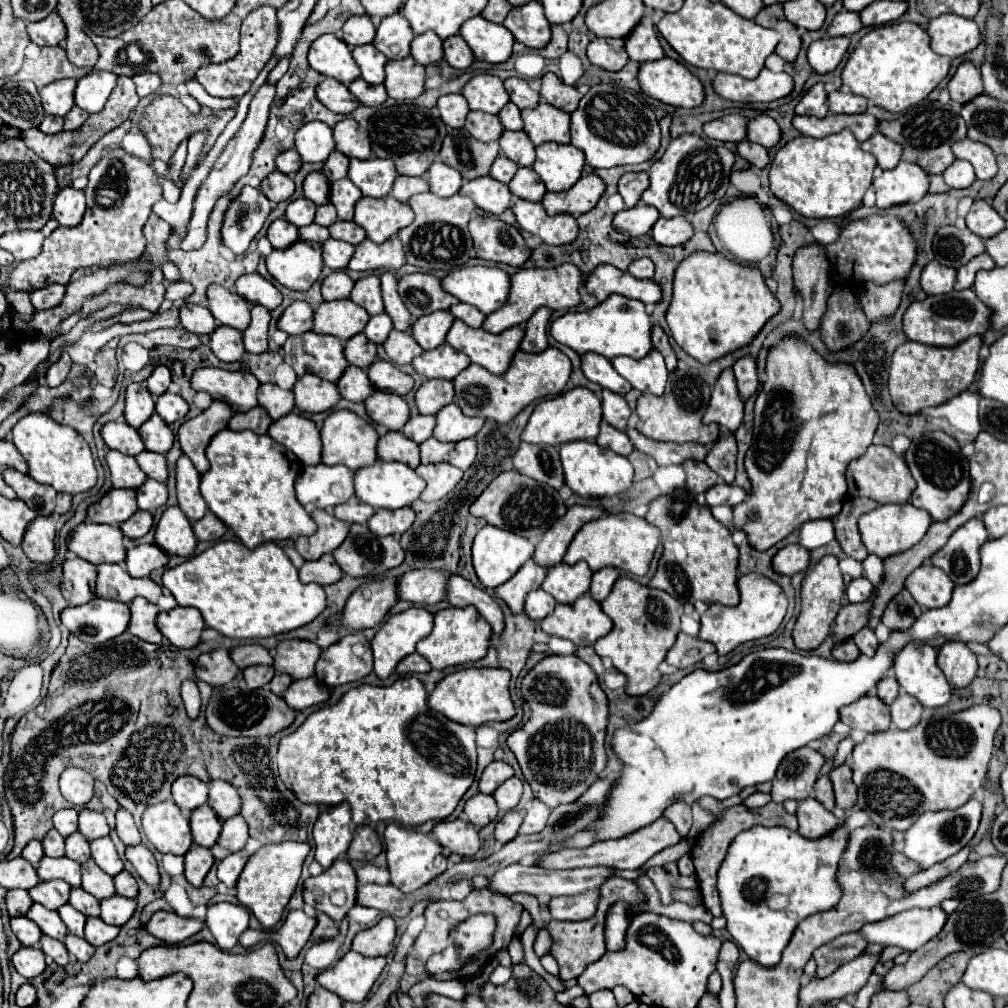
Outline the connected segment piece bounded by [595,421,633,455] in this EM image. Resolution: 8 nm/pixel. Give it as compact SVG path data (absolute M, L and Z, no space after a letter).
M605 421L601 423L601 431L599 431L595 443L597 443L599 447L613 449L613 451L619 453L619 455L629 455L629 453L633 451L633 445L631 445L629 437L627 437L623 431L619 431L619 429L613 429L613 427L607 425Z

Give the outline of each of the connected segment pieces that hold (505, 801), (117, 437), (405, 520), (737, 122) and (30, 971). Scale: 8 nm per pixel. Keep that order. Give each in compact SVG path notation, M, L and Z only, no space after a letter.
M511 777L507 783L503 783L501 787L495 789L493 797L497 801L497 807L501 813L507 813L511 809L517 807L519 799L521 799L521 793L523 793L523 785L517 777Z
M125 421L105 423L101 429L101 437L109 449L117 449L125 455L137 455L137 453L145 451L145 445L143 445L137 429L133 429Z
M411 507L403 509L377 509L375 515L367 521L369 529L375 535L401 535L405 533L415 519L415 511Z
M723 115L703 125L703 133L717 141L731 141L739 143L745 139L747 119L743 115Z
M21 947L11 957L11 963L19 975L23 975L25 979L31 979L45 969L45 955L39 947Z

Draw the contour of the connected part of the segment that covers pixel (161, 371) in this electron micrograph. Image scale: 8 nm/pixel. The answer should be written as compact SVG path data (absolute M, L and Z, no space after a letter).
M157 365L153 369L153 373L149 375L149 379L147 379L147 389L153 395L153 399L157 399L161 393L165 393L165 389L169 387L169 383L171 383L169 369L165 365Z

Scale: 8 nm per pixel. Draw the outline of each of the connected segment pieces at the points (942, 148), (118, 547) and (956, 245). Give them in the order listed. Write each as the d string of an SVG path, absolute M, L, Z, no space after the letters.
M923 99L919 105L903 111L903 115L899 119L879 121L877 131L881 131L889 139L903 145L903 155L901 155L903 161L915 163L915 165L923 167L923 171L933 175L933 173L943 173L951 165L951 161L955 159L951 147L957 139L963 139L967 135L967 125L965 125L963 117L951 105Z
M83 521L71 533L67 549L93 565L121 563L125 559L123 533L119 527Z
M947 225L937 231L933 239L933 251L935 251L935 259L941 265L959 269L969 259L983 253L985 247L981 239L969 229L957 229L953 225Z

